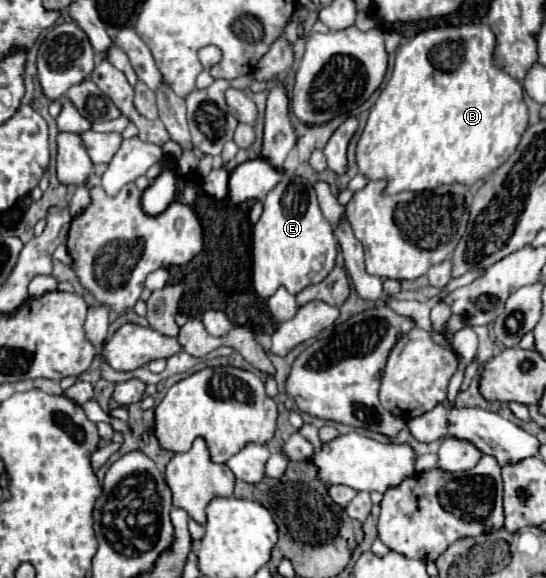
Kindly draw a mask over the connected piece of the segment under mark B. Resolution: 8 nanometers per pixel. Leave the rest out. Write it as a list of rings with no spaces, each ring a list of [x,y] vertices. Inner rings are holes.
[[[484,22],[448,28],[430,28],[400,46],[388,84],[370,110],[368,124],[358,140],[356,160],[368,180],[386,180],[386,194],[404,190],[420,192],[460,182],[474,184],[508,160],[516,150],[526,126],[528,108],[520,82],[494,64],[496,36]]]

